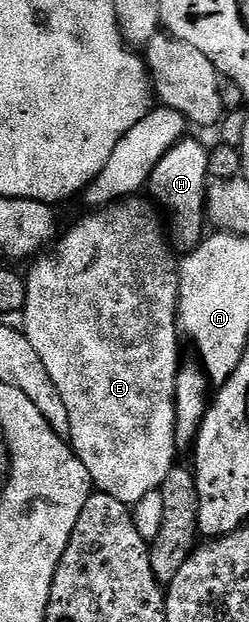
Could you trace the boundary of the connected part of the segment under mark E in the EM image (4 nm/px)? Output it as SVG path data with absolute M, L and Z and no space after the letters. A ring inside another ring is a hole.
M135 196L95 209L90 212L87 218L80 219L67 234L65 231L53 243L52 249L43 253L33 263L35 266L31 268L30 274L25 275L26 303L20 315L20 326L26 335L28 344L32 344L32 348L36 348L36 356L40 356L40 360L44 360L44 368L48 368L48 376L52 376L52 384L56 384L56 392L60 392L60 400L64 400L64 408L68 408L68 424L70 425L68 441L71 450L84 464L84 468L88 468L91 483L101 493L116 496L116 500L120 500L131 508L140 500L161 491L164 476L168 476L168 472L176 464L174 453L179 449L176 444L176 420L178 417L176 416L174 397L176 396L176 376L180 365L180 359L178 359L178 338L180 339L178 272L180 262L168 241L168 234L163 223L162 226L158 223L159 211L157 209L154 211L148 203L141 202L142 200L141 197Z

